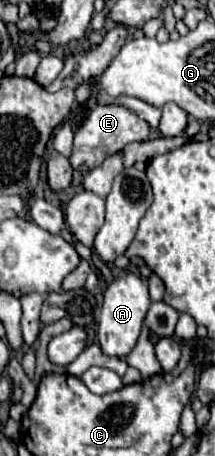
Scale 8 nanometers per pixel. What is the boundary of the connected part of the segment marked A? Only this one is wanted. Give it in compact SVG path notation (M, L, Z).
M122 273L108 285L108 289L104 293L100 321L98 321L98 343L108 357L124 359L134 349L134 345L140 337L140 329L144 325L148 307L150 307L148 285L138 275Z

